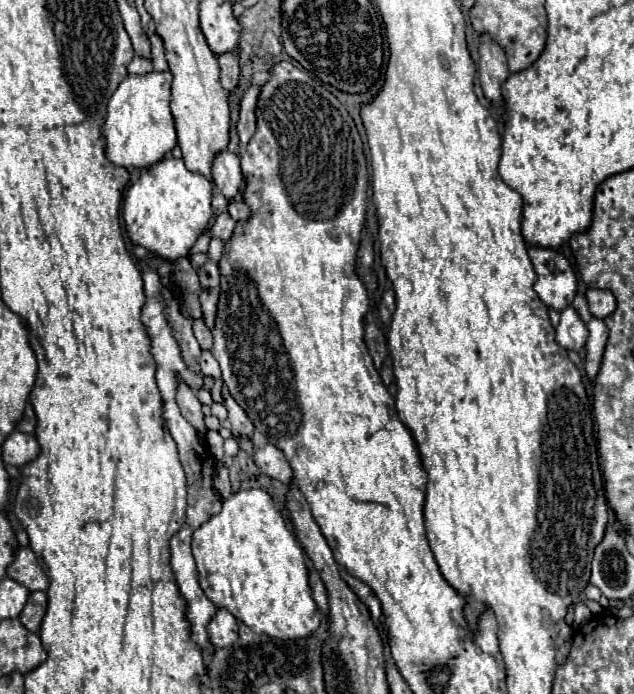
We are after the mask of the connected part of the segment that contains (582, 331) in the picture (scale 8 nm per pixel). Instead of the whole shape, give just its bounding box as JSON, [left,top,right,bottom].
[556,306,588,350]

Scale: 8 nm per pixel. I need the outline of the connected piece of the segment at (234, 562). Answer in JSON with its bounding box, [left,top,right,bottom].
[192,488,322,640]

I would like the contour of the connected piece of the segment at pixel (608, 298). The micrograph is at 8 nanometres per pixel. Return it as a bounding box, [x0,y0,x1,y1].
[586,290,616,318]

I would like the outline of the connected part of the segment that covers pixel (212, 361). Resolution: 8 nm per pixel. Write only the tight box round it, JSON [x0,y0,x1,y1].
[200,350,220,378]

